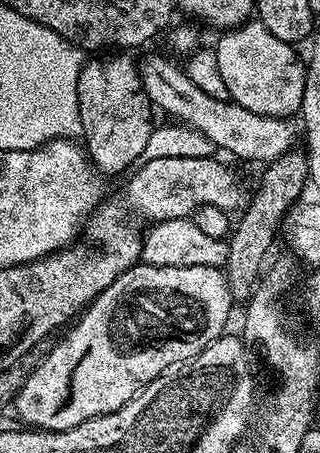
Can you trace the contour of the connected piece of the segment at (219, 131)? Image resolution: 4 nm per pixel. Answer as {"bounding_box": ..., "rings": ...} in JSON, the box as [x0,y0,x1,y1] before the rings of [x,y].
{"bounding_box":[165,81,294,164],"rings":[[[190,81],[188,103],[183,105],[168,104],[165,115],[179,114],[179,121],[186,126],[201,132],[209,138],[217,149],[230,152],[244,160],[254,160],[262,164],[283,156],[293,149],[294,128],[291,121],[278,116],[256,114],[245,110],[234,101],[210,96]]]}

